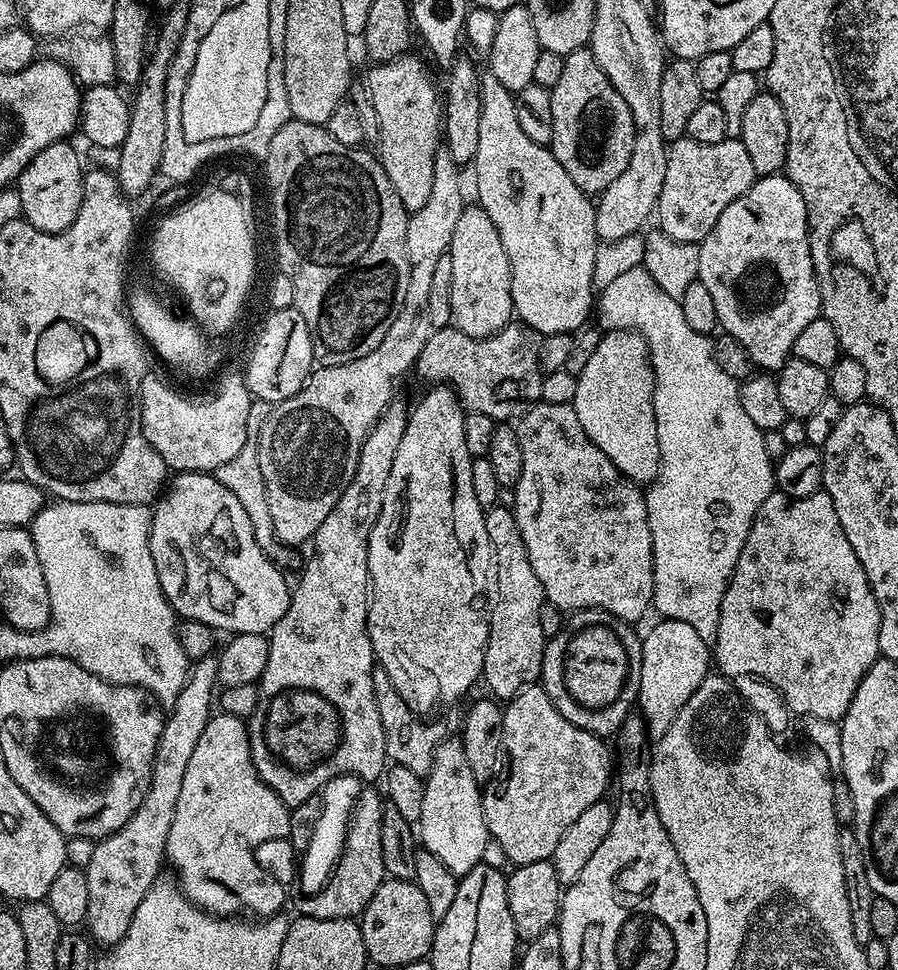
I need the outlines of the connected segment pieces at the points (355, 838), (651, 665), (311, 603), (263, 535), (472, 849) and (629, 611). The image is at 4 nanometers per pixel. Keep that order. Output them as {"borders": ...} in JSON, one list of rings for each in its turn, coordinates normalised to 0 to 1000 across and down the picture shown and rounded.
{"borders":[[[[405,810],[401,813],[401,822],[392,836],[388,848],[388,863],[383,875],[370,903],[357,920],[335,923],[335,944],[349,944],[366,948],[367,946],[396,946],[416,926],[416,918],[428,910],[430,900],[425,893],[425,835],[430,828],[429,822],[418,816],[418,811]]],[[[735,637],[732,640],[732,643],[722,653],[716,653],[713,662],[715,699],[713,700],[710,733],[720,742],[723,756],[726,757],[741,755],[746,748],[746,744],[751,744],[751,740],[755,740],[755,732],[759,732],[759,728],[764,728],[764,724],[768,724],[768,715],[773,715],[773,711],[777,711],[777,707],[782,707],[782,703],[790,697],[795,685],[791,666],[786,662],[782,662],[782,654],[777,654],[777,649],[773,649],[773,645],[768,645],[768,641],[743,637]]],[[[438,414],[410,444],[399,468],[394,493],[390,501],[385,501],[381,513],[376,513],[372,526],[363,530],[363,538],[354,542],[347,554],[347,574],[334,599],[324,607],[318,633],[314,633],[298,656],[301,678],[296,678],[296,691],[287,706],[286,727],[274,742],[276,764],[281,785],[292,806],[296,806],[296,810],[301,810],[301,814],[322,831],[339,829],[346,821],[349,824],[373,800],[390,798],[405,806],[419,806],[430,792],[425,740],[421,740],[421,724],[416,724],[416,677],[410,653],[410,560],[416,538],[425,526],[425,509],[430,509],[439,468],[448,457],[448,447],[452,447],[454,426],[453,420]]],[[[282,411],[278,419],[278,435],[274,435],[274,460],[269,460],[269,464],[265,464],[265,468],[261,468],[256,476],[243,480],[238,490],[243,497],[247,497],[247,501],[252,501],[252,505],[256,505],[256,509],[261,509],[261,513],[265,513],[269,526],[274,526],[274,534],[278,534],[283,555],[291,567],[298,572],[304,581],[317,584],[316,581],[325,577],[326,566],[322,562],[313,561],[305,551],[305,542],[301,534],[301,518],[296,518],[296,497],[292,493],[292,480],[287,476],[287,460],[285,459],[286,454],[290,453],[292,439],[298,433],[300,424],[301,419],[295,412]]],[[[496,761],[486,771],[483,786],[472,806],[465,866],[473,877],[483,880],[483,885],[509,905],[518,903],[538,888],[546,863],[539,846],[537,810],[528,802],[523,786],[519,786],[511,761]]],[[[598,414],[578,430],[573,442],[581,460],[581,493],[572,504],[572,527],[590,584],[604,600],[607,620],[633,633],[648,627],[668,627],[689,639],[715,638],[727,626],[728,571],[714,500],[697,494],[657,456],[636,416]]]]}

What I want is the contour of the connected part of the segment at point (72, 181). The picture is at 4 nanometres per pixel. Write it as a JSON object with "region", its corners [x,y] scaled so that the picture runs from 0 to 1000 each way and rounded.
{"region":[[[63,146],[51,151],[24,175],[20,187],[22,216],[26,226],[48,239],[68,239],[87,225],[87,216],[94,207],[95,170],[89,170],[89,161],[76,149]]]}

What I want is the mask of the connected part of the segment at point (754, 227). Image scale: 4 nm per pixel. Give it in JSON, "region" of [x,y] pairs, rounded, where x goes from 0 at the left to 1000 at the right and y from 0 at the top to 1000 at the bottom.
{"region":[[[876,180],[847,181],[808,216],[804,216],[795,237],[780,248],[777,288],[795,306],[800,334],[816,346],[846,381],[866,381],[882,367],[889,344],[901,332],[914,329],[913,296],[900,253],[900,218],[893,200]]]}

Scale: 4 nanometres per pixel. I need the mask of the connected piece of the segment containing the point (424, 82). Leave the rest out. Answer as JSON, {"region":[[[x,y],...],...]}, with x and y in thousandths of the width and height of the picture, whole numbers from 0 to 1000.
{"region":[[[459,57],[415,65],[408,85],[424,131],[421,164],[455,220],[474,212],[483,188],[483,159],[492,152],[492,99],[476,68]]]}

